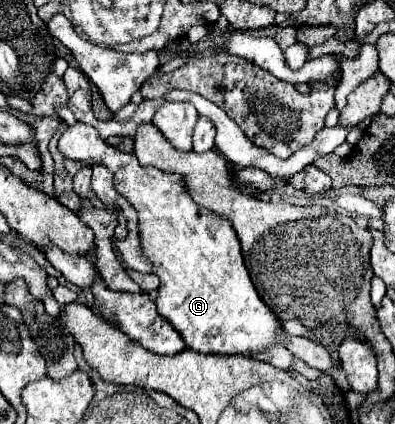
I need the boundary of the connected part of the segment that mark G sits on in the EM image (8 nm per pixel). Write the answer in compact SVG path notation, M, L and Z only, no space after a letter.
M85 123L67 127L59 139L59 151L67 159L107 167L113 173L115 191L137 209L143 255L161 279L159 297L155 299L157 313L175 327L189 349L199 353L249 355L269 345L285 345L277 337L281 323L261 303L251 283L233 225L217 213L199 207L187 193L183 175L139 165L133 153L123 153L107 145L95 127Z

